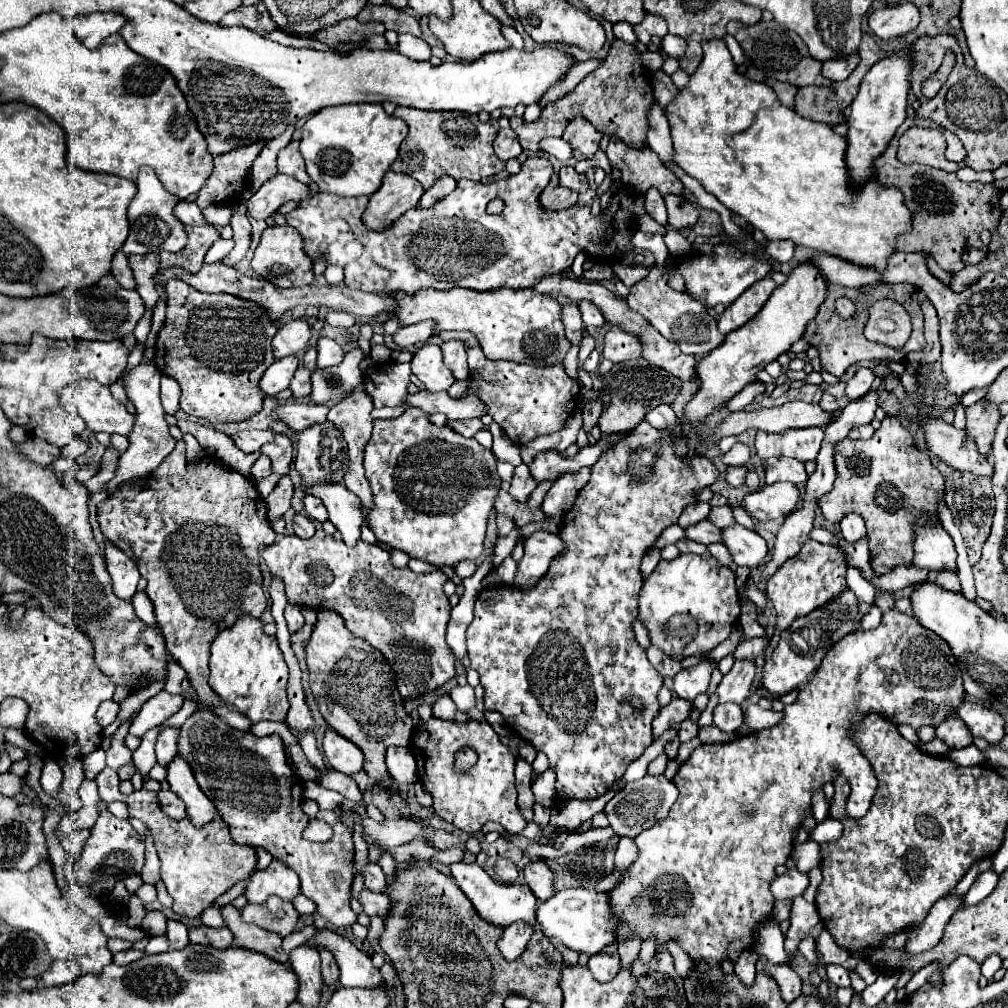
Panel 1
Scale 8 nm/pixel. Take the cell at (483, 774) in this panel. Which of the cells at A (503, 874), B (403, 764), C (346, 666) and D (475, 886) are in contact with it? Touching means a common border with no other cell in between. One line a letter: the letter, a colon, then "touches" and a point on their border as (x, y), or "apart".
A: apart
B: touches (415, 762)
C: touches (411, 737)
D: apart

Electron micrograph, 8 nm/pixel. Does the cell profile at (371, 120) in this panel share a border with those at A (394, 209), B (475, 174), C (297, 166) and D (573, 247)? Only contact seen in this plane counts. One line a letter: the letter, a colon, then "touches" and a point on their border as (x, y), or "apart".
A: touches (381, 182)
B: touches (402, 140)
C: touches (304, 161)
D: touches (336, 194)

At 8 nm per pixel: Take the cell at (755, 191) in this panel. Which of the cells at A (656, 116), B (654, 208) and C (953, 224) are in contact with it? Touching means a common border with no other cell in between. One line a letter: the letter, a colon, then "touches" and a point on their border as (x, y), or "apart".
A: touches (671, 139)
B: apart
C: touches (904, 205)

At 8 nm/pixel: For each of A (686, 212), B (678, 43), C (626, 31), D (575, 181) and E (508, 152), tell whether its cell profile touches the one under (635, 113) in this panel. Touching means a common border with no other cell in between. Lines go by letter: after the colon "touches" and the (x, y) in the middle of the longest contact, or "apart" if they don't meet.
A: apart
B: apart
C: touches (624, 42)
D: apart
E: touches (518, 138)

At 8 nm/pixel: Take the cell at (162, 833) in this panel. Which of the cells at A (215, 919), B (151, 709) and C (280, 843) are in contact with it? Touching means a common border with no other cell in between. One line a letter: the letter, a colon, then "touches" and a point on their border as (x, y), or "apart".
A: touches (203, 909)
B: apart
C: touches (231, 835)

